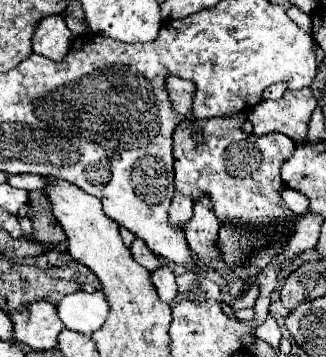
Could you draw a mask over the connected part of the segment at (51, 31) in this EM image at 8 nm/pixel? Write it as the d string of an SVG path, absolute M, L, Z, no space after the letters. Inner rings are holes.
M45 16L33 34L33 52L61 62L73 42L73 32L65 26L63 16Z

